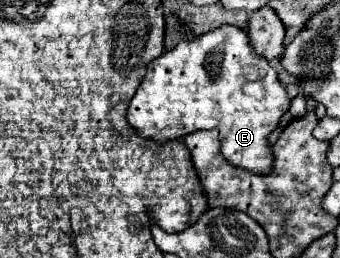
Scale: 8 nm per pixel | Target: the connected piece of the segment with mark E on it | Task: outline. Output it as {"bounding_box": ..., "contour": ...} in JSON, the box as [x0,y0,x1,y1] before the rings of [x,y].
{"bounding_box":[127,25,289,173],"contour":[[[223,25],[193,41],[181,41],[163,57],[153,59],[129,101],[127,121],[141,137],[159,143],[181,139],[199,129],[217,129],[225,159],[253,173],[269,173],[273,155],[267,137],[289,109],[289,103],[277,71],[253,51],[249,35],[235,25]]]}

